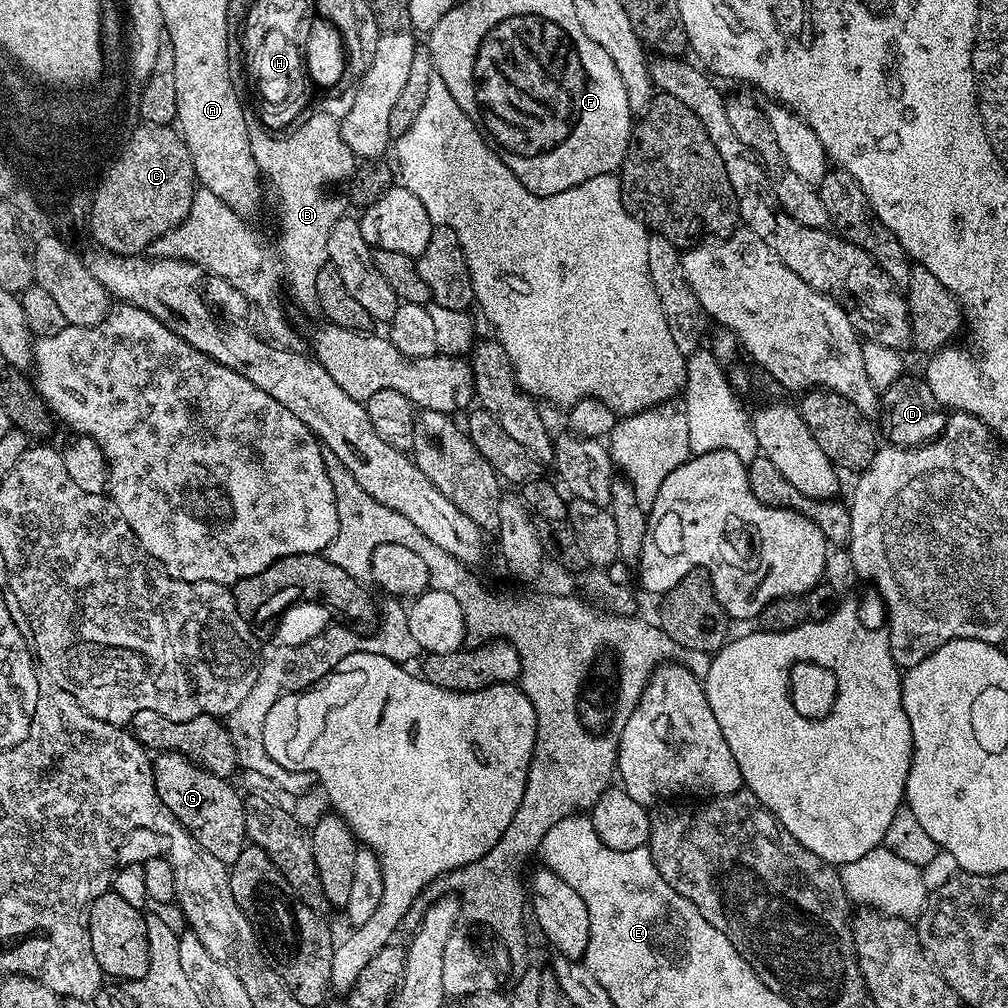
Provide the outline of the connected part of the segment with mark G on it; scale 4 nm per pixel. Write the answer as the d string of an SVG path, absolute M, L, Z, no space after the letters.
M164 750L157 756L160 757L152 760L152 780L156 783L158 798L162 798L171 814L201 846L214 854L214 858L226 866L232 865L246 846L241 793L236 793L225 777L207 772L182 752Z

